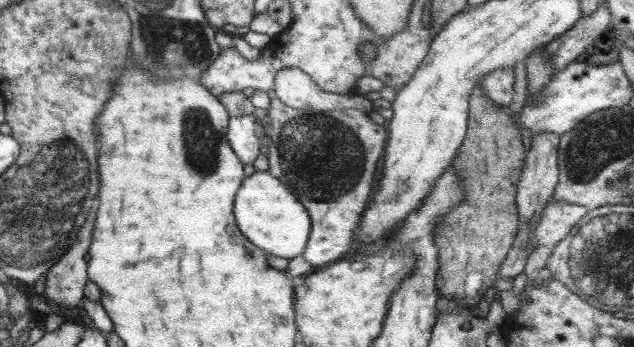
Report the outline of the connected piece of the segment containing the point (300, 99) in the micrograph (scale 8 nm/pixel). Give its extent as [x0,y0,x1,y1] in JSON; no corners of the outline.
[274,67,374,113]

